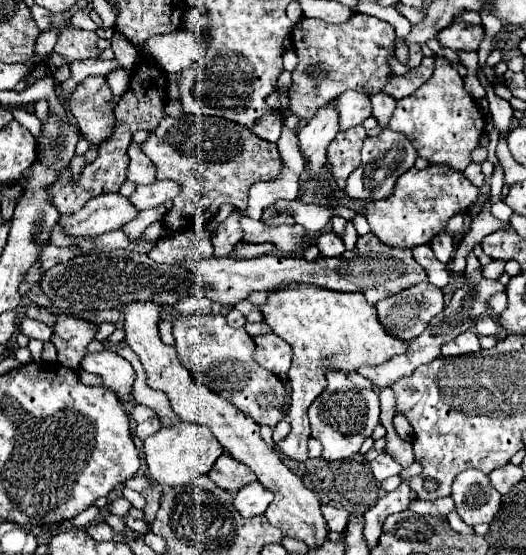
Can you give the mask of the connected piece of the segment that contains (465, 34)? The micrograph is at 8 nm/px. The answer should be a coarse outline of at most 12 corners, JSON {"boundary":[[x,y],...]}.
{"boundary":[[455,21],[437,33],[441,47],[477,51],[481,25]]}

